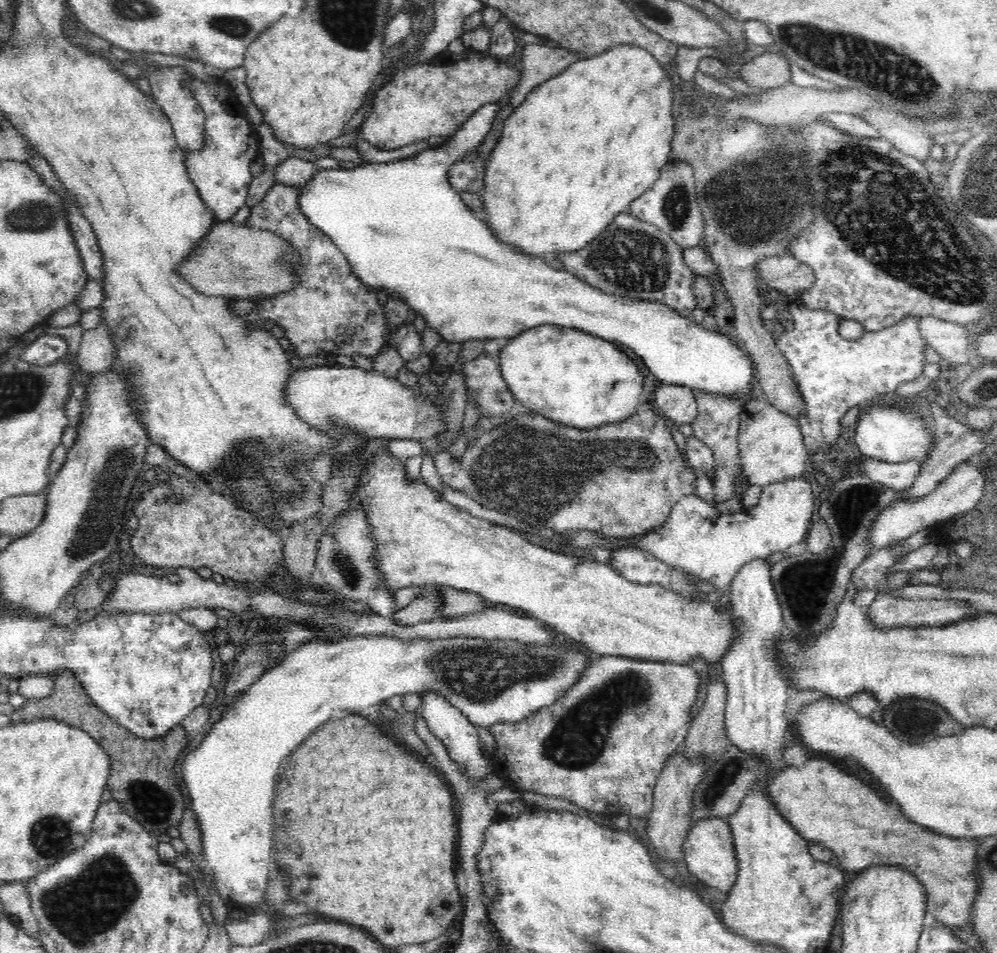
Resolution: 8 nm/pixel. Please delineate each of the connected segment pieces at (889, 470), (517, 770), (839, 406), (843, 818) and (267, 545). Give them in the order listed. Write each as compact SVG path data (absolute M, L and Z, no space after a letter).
M866 456L859 463L860 474L898 492L905 492L914 484L920 474L921 466L922 462L919 460L887 463Z
M601 655L591 660L578 680L554 704L542 707L520 722L489 726L496 741L496 752L490 758L491 767L498 777L522 793L532 791L556 796L605 818L622 814L647 817L666 759L678 750L688 734L690 714L698 692L700 676L689 664Z
M789 302L789 311L794 319L794 329L783 330L776 345L786 357L805 401L806 414L798 418L798 424L808 456L816 461L821 457L823 446L840 442L846 432L840 426L840 420L850 408L890 399L898 386L923 374L924 352L929 346L922 339L918 317L914 315L906 315L879 331L864 331L857 340L846 340L838 333L838 322L842 318L834 312L808 310L796 302Z
M810 758L801 768L793 765L781 768L771 776L765 792L780 816L783 816L800 836L806 840L814 840L831 850L835 864L842 870L860 872L878 864L902 866L914 874L924 886L928 915L942 925L971 932L974 900L981 888L977 880L978 841L939 835L910 821L904 816L902 809L898 808L898 804L886 802L886 798L882 798L872 786L838 768L834 760L830 762L822 758Z
M187 475L168 476L165 484L144 492L136 504L133 514L139 520L138 528L129 538L131 549L144 562L156 568L184 568L197 570L208 567L214 573L241 582L265 581L278 564L283 562L284 541L282 536L270 527L264 527L254 515L228 501L221 494L209 488L200 488Z

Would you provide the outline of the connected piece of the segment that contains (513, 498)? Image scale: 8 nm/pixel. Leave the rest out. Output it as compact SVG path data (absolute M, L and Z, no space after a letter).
M648 403L640 404L626 420L604 424L592 429L576 429L550 420L541 414L529 412L527 415L517 415L510 417L500 427L480 436L472 445L466 446L465 453L460 462L454 462L450 453L442 451L433 454L433 461L437 468L437 473L441 476L443 485L448 485L454 490L465 492L472 500L481 503L486 509L494 509L504 516L513 516L533 529L549 528L556 532L568 532L568 530L589 530L599 532L606 536L617 536L617 538L634 537L646 533L650 528L660 528L664 520L668 520L668 515L672 515L674 508L684 500L685 496L696 492L696 470L684 461L684 453L678 448L678 444L672 438L671 429L666 426L662 414L654 412Z

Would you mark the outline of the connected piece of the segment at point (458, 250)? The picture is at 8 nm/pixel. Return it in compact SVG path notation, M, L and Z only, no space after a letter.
M498 102L481 106L437 149L423 150L410 158L390 163L364 163L352 170L326 169L322 170L322 172L318 172L316 176L312 176L312 180L310 180L308 184L298 186L298 190L300 190L300 196L298 196L300 211L304 211L304 215L306 215L306 219L308 219L310 223L330 236L330 239L334 241L334 244L340 249L340 252L346 255L352 270L354 273L358 274L358 278L360 278L364 284L370 284L372 288L384 288L384 290L390 292L392 296L404 298L404 300L408 302L408 306L410 306L414 312L418 312L420 316L424 316L426 322L428 322L434 330L440 332L440 336L442 336L442 340L444 341L462 343L465 340L478 339L484 341L487 338L505 338L510 340L529 328L542 326L543 324L555 324L560 327L575 328L576 330L590 333L592 336L597 336L608 342L620 342L623 346L628 346L634 354L642 358L646 367L650 370L650 373L658 378L658 380L662 380L663 385L681 385L691 389L698 388L704 393L724 395L724 397L733 400L737 400L743 396L744 398L748 398L748 396L754 397L755 391L753 392L752 382L754 380L755 363L752 358L750 358L748 352L742 350L742 348L738 346L738 343L736 343L738 338L734 339L728 337L728 335L718 333L718 331L710 331L704 328L702 323L693 321L691 317L680 315L680 313L674 311L674 309L668 305L659 302L634 300L633 298L626 298L620 295L611 295L610 293L602 292L599 288L594 288L586 284L576 275L570 274L566 270L554 269L546 264L540 257L524 254L517 250L517 248L498 240L497 236L493 235L490 227L481 216L478 216L466 206L466 203L461 199L459 193L450 185L450 181L448 181L448 170L454 167L459 161L464 161L466 156L470 156L470 152L474 152L476 147L482 144L482 140L486 138L486 134L488 134L490 128L492 128L494 118L496 118L496 114L498 114L499 110L500 104Z

